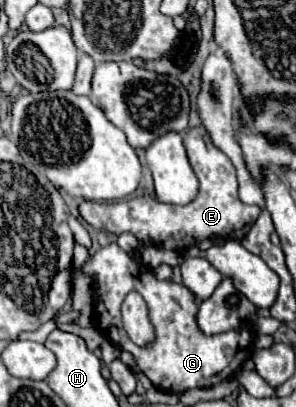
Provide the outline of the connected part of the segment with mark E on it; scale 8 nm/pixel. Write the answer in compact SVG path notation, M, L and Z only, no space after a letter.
M203 127L189 129L183 137L183 145L187 147L189 163L199 179L199 193L191 203L167 205L161 203L157 197L149 197L149 195L133 197L127 201L105 201L105 203L83 201L79 205L81 217L99 231L131 233L139 239L141 245L151 243L177 253L183 253L187 245L193 247L207 237L231 237L241 241L257 221L261 209L257 205L241 203L237 195L237 187L239 187L237 173L231 159L225 153L217 151L217 147L213 147Z

